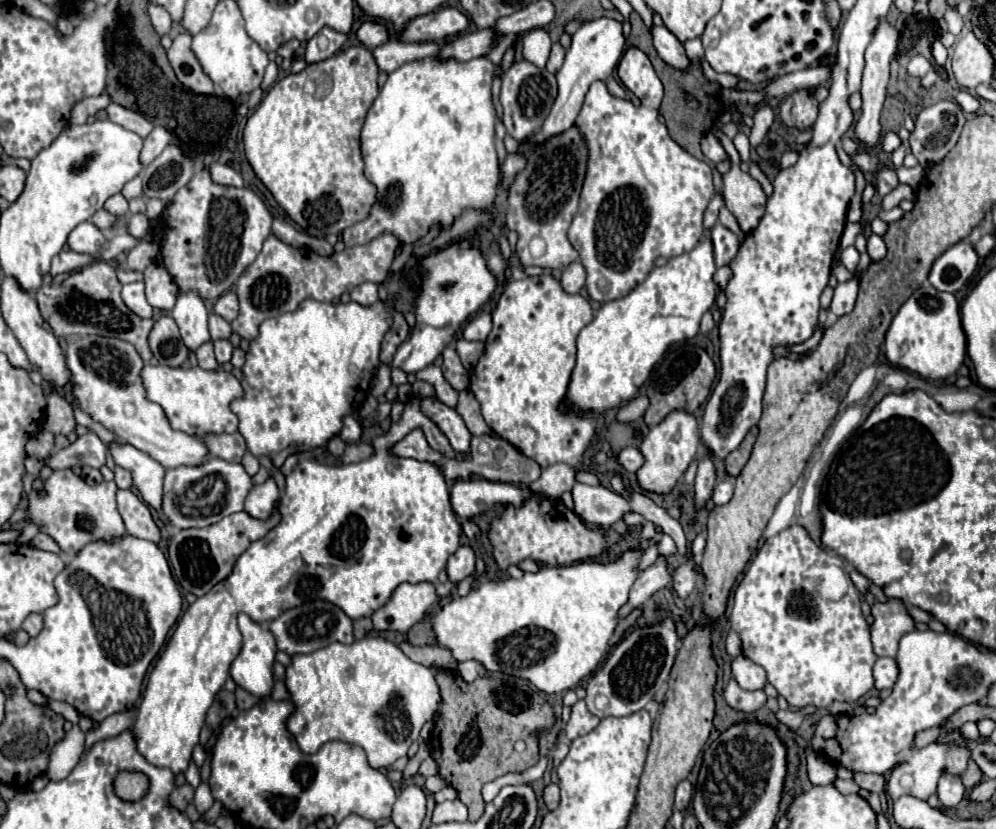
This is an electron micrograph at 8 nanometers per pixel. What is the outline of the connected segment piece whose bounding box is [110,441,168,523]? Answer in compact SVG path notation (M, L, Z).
M114 441L110 445L110 453L116 461L116 465L128 469L132 473L132 483L138 491L138 495L144 499L148 507L152 507L164 523L166 517L162 513L162 493L164 493L164 473L166 469L156 463L150 455L144 455L142 451L134 449L132 445L122 445Z

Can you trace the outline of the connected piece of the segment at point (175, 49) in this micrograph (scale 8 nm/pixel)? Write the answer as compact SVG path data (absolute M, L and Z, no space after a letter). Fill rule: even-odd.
M178 33L168 49L168 61L178 77L178 81L188 87L196 95L210 95L214 93L212 81L204 75L198 59L190 51L190 33Z

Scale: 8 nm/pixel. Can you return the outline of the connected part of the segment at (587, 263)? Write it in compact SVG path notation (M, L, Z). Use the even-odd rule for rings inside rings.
M628 47L618 63L618 77L640 99L640 105L636 107L630 101L614 97L604 81L596 81L576 119L576 127L588 147L588 165L580 205L568 229L568 239L580 253L580 263L586 269L586 291L590 299L598 303L622 299L634 291L634 287L646 279L648 271L652 271L658 257L676 257L692 251L704 235L702 215L714 197L710 165L684 151L658 119L664 87L648 55L638 47Z

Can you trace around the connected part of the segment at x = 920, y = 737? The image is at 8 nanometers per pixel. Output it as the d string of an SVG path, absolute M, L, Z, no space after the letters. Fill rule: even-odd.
M930 727L930 729L918 731L918 735L916 735L914 743L916 743L916 747L924 747L924 745L928 745L928 743L936 741L936 739L938 739L938 735L940 735L940 729L938 729L938 727Z

